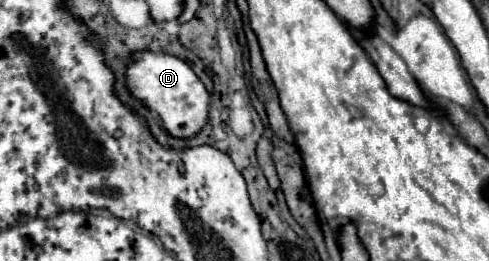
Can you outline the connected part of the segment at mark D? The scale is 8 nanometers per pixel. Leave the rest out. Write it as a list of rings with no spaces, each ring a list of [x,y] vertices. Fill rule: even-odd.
[[[139,51],[127,63],[125,83],[137,101],[161,117],[163,129],[177,139],[191,139],[209,121],[209,93],[193,69],[179,57],[169,53]]]

